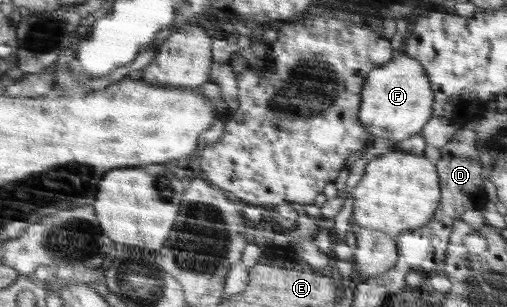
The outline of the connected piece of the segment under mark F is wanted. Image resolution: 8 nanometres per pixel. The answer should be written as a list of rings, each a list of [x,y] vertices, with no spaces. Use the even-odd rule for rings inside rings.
[[[403,54],[369,73],[361,93],[360,121],[374,139],[386,137],[398,145],[424,129],[433,116],[434,98],[434,89],[424,65]]]

